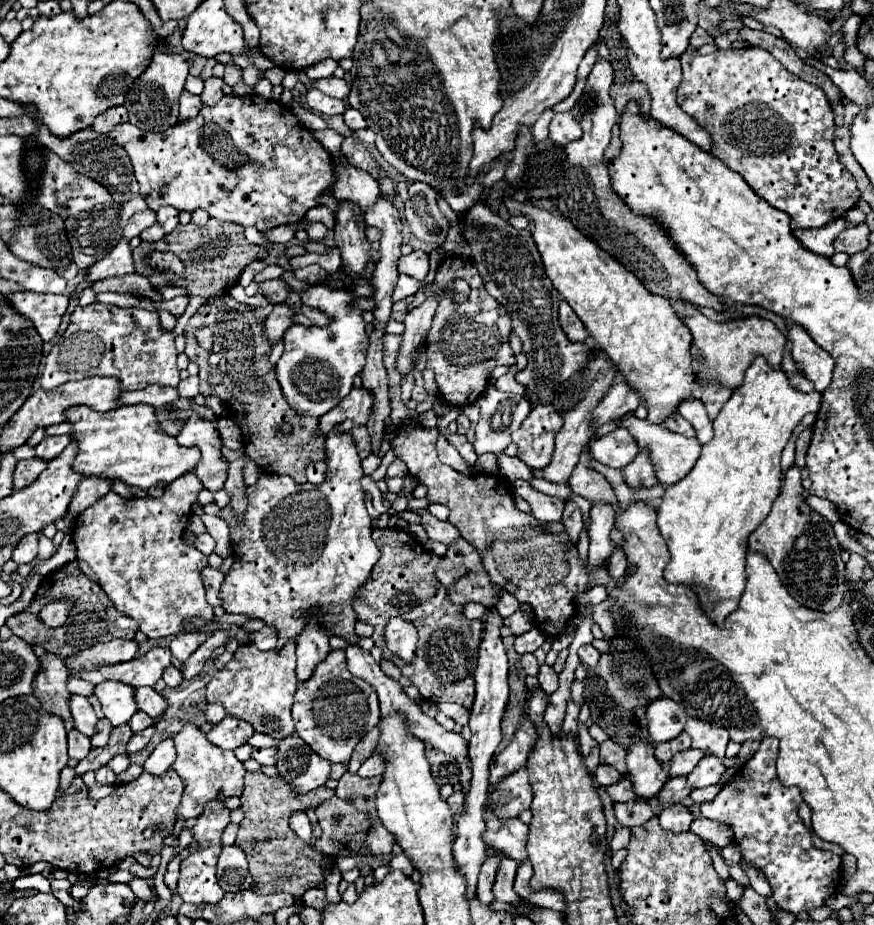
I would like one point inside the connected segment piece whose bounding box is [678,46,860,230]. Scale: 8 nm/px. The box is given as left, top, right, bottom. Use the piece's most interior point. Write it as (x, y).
(781, 128)

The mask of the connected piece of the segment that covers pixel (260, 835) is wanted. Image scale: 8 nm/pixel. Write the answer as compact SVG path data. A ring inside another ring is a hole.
M246 772L244 782L244 792L240 796L240 810L244 812L244 820L240 822L236 846L246 850L250 874L254 878L250 890L256 894L288 892L294 898L302 898L306 890L314 888L314 884L324 880L322 862L330 856L300 840L290 828L290 816L294 812L306 812L306 808L316 810L320 802L334 796L334 790L320 786L308 794L296 794L290 782L286 782L284 778L270 778L262 772Z

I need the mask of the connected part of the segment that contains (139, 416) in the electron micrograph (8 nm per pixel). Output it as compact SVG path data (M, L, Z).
M134 404L134 406L120 406L116 410L108 412L98 412L90 406L72 406L66 412L66 420L72 422L72 438L78 440L78 456L74 460L74 470L82 472L86 476L104 476L104 478L120 478L130 486L138 486L142 490L148 490L152 486L162 486L168 488L176 478L180 478L186 472L192 472L200 460L200 450L194 448L184 448L176 442L174 436L168 436L162 432L158 420L156 420L156 410L150 404Z

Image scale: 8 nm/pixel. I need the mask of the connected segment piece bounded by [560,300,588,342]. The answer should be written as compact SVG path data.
M560 302L560 326L566 332L566 336L574 342L584 342L588 338L588 332L580 318L574 314L574 310L568 306L568 302Z

